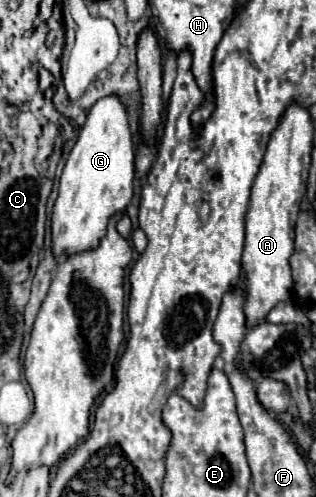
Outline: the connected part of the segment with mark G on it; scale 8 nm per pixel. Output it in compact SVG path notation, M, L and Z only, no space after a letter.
M109 94L105 98L99 98L87 112L87 120L81 126L79 138L63 168L59 198L51 216L55 256L59 256L63 250L67 254L75 254L97 246L97 242L105 234L109 218L115 212L125 210L131 202L133 170L135 152L127 108L121 98L117 98L117 94Z

